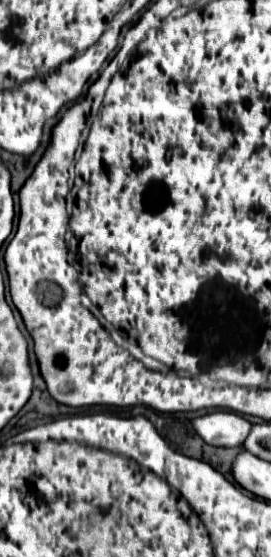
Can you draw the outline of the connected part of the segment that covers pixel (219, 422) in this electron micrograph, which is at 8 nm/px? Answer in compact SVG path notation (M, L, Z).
M216 410L192 420L196 434L210 446L242 446L250 426L244 416L228 410Z

